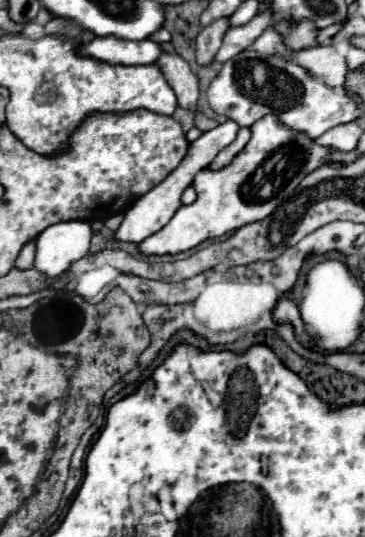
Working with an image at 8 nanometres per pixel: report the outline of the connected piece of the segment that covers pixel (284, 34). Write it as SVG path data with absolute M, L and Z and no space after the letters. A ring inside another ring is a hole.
M300 21L300 25L296 25L296 29L288 29L288 25L274 25L276 33L280 33L284 45L288 45L288 49L304 49L304 47L312 47L318 45L316 37L320 33L320 29L316 29L316 25L312 25L312 21Z

